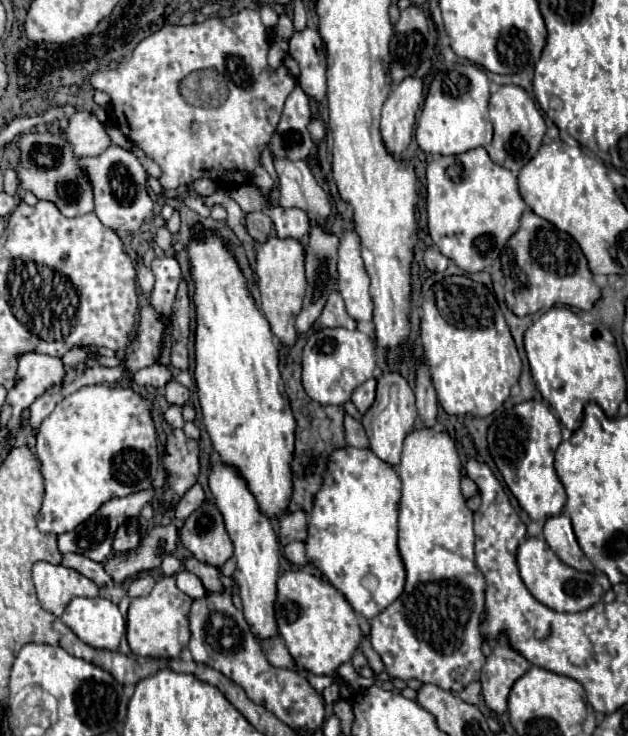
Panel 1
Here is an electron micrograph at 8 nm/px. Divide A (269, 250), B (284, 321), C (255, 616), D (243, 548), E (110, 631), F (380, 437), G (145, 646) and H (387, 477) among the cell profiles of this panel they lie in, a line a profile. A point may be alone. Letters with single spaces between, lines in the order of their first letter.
A B
C D
E
F
G
H

